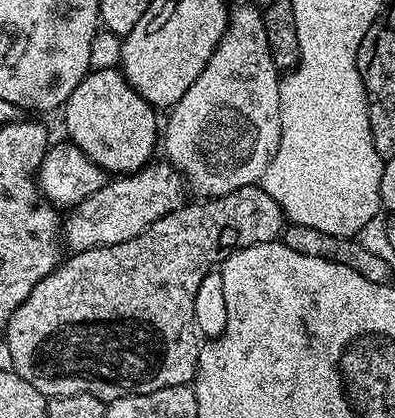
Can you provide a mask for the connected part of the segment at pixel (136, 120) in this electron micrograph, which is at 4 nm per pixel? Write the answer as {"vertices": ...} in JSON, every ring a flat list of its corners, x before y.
{"vertices":[[117,67,98,68,87,72,86,76,72,90,70,97,66,99,64,113,66,112,66,132,71,144,80,146,84,154,96,162,107,174,133,174,151,163,150,156,160,144,160,116,153,104,147,102,140,93,133,88]]}

